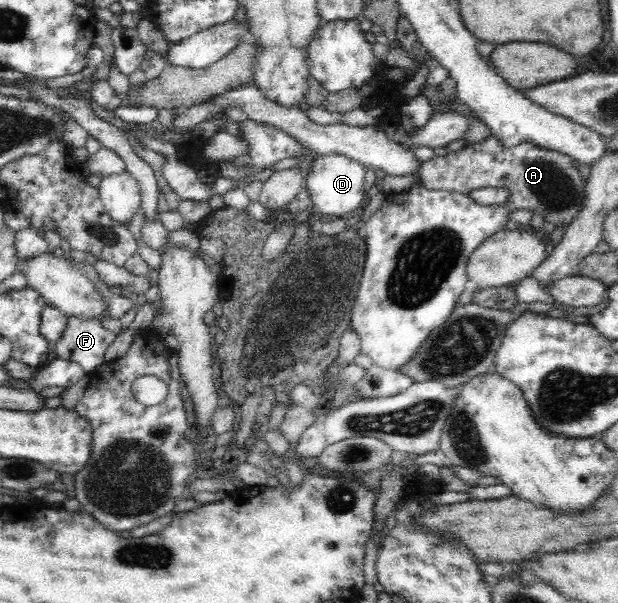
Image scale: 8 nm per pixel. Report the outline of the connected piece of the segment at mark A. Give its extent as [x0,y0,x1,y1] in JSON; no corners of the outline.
[418,134,587,233]

